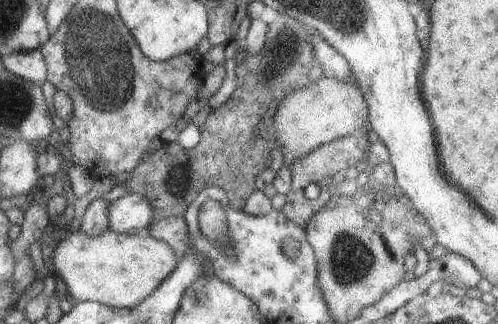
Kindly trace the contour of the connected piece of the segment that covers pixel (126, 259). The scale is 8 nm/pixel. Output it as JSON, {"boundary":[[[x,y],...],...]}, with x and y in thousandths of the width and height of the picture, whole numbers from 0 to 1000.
{"boundary":[[[151,704],[104,756],[94,799],[100,827],[116,843],[153,929],[193,929],[235,951],[271,951],[293,917],[305,914],[351,843],[359,812],[353,772],[337,747],[297,719],[253,722],[217,710],[181,731]]]}

